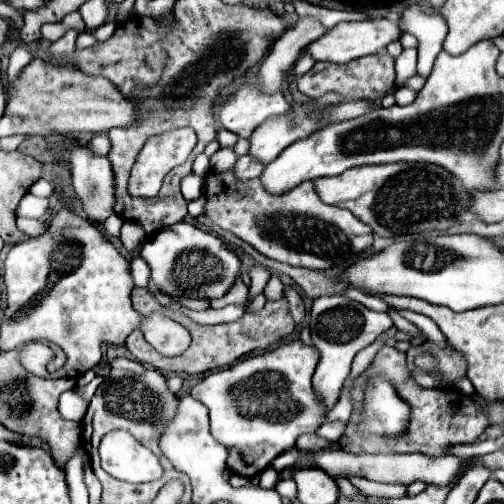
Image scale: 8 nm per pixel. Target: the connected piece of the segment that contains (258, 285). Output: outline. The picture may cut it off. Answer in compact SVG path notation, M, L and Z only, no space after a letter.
M252 267L250 269L250 277L252 277L252 285L250 285L250 293L248 293L248 299L250 301L254 301L260 293L262 293L262 289L264 289L264 285L266 285L266 281L270 279L270 273L266 271L266 269L260 269L260 267Z

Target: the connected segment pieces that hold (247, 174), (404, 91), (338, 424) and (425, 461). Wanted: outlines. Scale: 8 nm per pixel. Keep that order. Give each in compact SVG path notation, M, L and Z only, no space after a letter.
M244 155L244 157L240 157L240 159L236 161L234 171L236 171L236 177L238 177L238 179L260 177L262 171L264 171L264 163L262 163L262 161L256 161L256 157L252 157L252 155Z
M400 87L400 89L396 89L394 97L396 97L398 105L410 105L416 99L416 91L410 87Z
M330 421L330 423L324 423L324 425L316 431L316 435L324 437L324 439L330 439L330 441L338 441L338 439L344 435L346 427L348 427L348 423L342 423L342 421Z
M296 447L280 453L272 461L272 467L276 471L282 471L282 469L294 467L296 463L302 463L306 459L310 463L314 463L318 469L322 469L324 473L328 473L330 477L350 477L350 475L356 475L356 477L364 477L368 481L400 483L400 485L410 485L414 481L422 481L426 485L436 485L436 487L450 485L456 477L460 477L460 473L466 467L466 461L456 457L456 455L440 455L440 457L428 457L428 455L422 455L422 453L406 453L406 455L400 455L400 453L376 453L376 455L364 453L364 455L354 455L354 453L348 453L344 449L302 451L302 449L296 449Z

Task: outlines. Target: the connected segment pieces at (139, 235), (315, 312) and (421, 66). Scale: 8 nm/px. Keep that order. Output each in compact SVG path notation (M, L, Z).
M124 221L122 231L120 231L120 241L128 251L138 249L138 245L142 245L144 239L146 239L146 231L142 229L142 225L132 223L132 221Z
M326 295L326 297L318 297L312 303L310 335L312 335L314 347L320 351L320 361L318 361L318 367L314 373L314 391L324 401L324 405L328 405L328 409L332 409L338 401L342 383L350 373L354 355L360 349L368 347L380 333L384 333L392 325L394 323L388 313L372 311L372 309L364 307L362 303L350 301L346 295L330 295L330 297Z
M416 5L406 7L400 15L400 29L412 33L418 39L418 75L428 77L436 55L442 51L442 41L446 37L446 21L440 15L426 15L416 9Z

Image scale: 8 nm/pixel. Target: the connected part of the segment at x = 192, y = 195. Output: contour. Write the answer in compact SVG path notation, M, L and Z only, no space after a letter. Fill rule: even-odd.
M188 173L180 183L180 191L182 191L182 197L190 203L204 193L204 179L198 177L196 173Z

